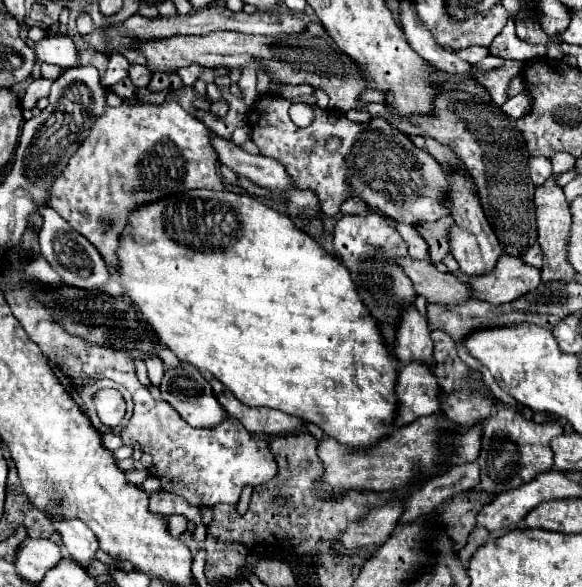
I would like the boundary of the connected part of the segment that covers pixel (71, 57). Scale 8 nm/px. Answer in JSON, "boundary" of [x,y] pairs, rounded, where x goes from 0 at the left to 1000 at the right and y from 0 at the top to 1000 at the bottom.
{"boundary":[[[86,61],[69,72],[52,75],[62,85],[62,99],[69,106],[96,109],[103,116],[124,116],[134,102],[134,85],[117,61]]]}

